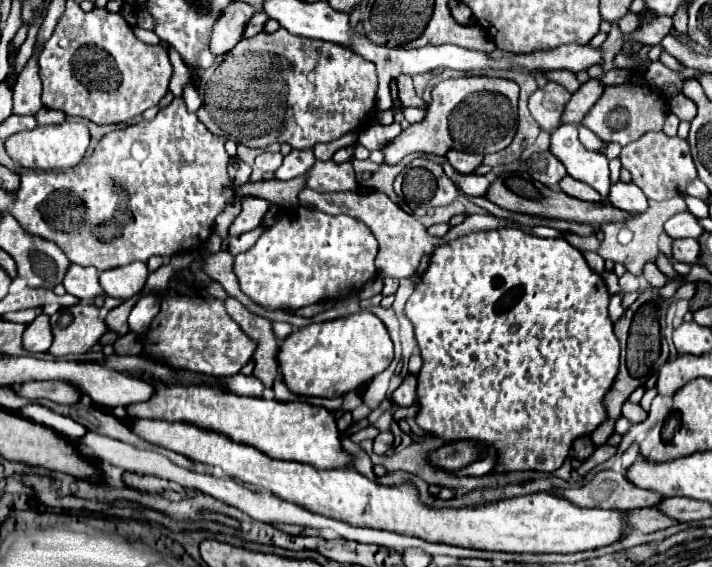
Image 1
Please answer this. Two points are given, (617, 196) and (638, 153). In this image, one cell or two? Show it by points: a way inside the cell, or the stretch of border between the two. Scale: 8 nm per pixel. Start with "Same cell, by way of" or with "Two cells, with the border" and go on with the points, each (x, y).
Two cells, with the border (631, 181), (634, 184), (636, 184), (636, 186), (638, 186), (640, 190), (642, 190), (642, 192), (646, 195), (646, 198), (648, 200)

